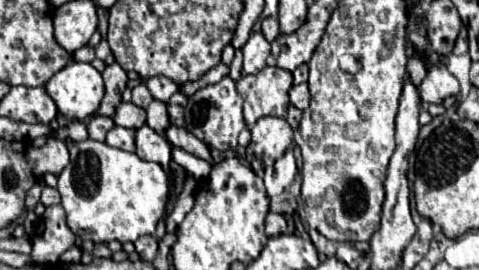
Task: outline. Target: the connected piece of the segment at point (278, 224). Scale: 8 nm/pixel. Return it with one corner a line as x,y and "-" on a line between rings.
268,213
266,217
266,235
276,237
286,233
286,219
280,213

